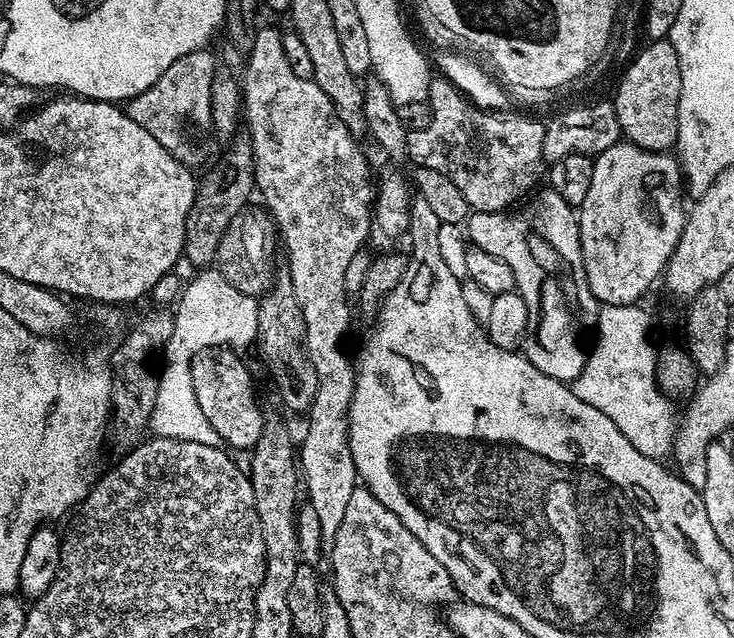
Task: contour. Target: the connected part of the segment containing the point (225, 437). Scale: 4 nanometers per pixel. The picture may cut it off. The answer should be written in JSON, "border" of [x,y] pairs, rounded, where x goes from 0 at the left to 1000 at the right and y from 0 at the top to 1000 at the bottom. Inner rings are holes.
{"border":[[[283,544],[264,555],[260,575],[270,636],[275,636],[275,649],[281,649],[286,668],[297,674],[301,691],[312,704],[343,705],[357,685],[361,647],[354,643],[354,633],[349,629],[346,591],[339,583],[328,553],[317,550],[315,544]]]}

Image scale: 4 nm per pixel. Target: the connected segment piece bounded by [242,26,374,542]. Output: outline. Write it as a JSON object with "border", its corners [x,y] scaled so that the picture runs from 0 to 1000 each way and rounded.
{"border":[[[350,42],[349,58],[345,60],[338,80],[341,80],[338,85],[338,102],[332,107],[332,119],[330,113],[331,177],[335,180],[335,201],[338,194],[338,202],[335,204],[341,212],[346,248],[349,249],[349,292],[353,306],[360,306],[361,321],[358,320],[358,324],[368,334],[379,359],[380,371],[384,375],[384,382],[387,376],[387,389],[392,393],[390,423],[401,442],[401,461],[406,461],[406,480],[411,480],[411,498],[417,498],[414,547],[420,556],[422,574],[428,574],[428,586],[433,586],[433,605],[436,607],[431,613],[431,621],[422,630],[425,660],[421,661],[420,672],[414,677],[414,691],[410,693],[409,690],[406,696],[406,732],[411,741],[413,763],[416,766],[420,763],[418,788],[425,790],[429,803],[433,806],[437,843],[441,850],[451,850],[460,837],[460,824],[466,824],[466,810],[471,807],[471,792],[477,787],[477,774],[482,774],[482,768],[488,763],[488,748],[480,707],[477,705],[477,687],[474,685],[474,650],[477,649],[477,636],[482,624],[485,578],[481,566],[475,560],[474,564],[469,560],[469,552],[463,547],[463,538],[467,536],[469,525],[474,520],[474,506],[480,502],[480,483],[474,478],[475,466],[469,456],[471,417],[477,417],[477,404],[482,404],[482,398],[488,398],[497,387],[496,375],[501,370],[501,357],[504,361],[508,356],[510,270],[507,276],[505,266],[501,265],[501,251],[496,246],[495,235],[490,234],[492,221],[481,213],[480,205],[466,191],[466,185],[460,185],[450,154],[444,154],[444,147],[439,147],[439,141],[426,125],[406,122],[406,116],[401,116],[401,110],[392,96],[392,77],[387,72],[387,58],[380,49],[376,52],[371,44]]]}

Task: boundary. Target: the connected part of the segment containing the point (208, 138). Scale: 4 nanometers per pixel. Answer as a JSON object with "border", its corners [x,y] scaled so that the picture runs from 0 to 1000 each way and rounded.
{"border":[[[271,75],[243,91],[237,103],[204,135],[204,141],[193,141],[193,147],[172,163],[174,182],[183,185],[193,204],[204,204],[238,251],[257,260],[282,259],[283,243],[289,238],[292,202],[286,138],[294,121],[297,96],[286,83]]]}

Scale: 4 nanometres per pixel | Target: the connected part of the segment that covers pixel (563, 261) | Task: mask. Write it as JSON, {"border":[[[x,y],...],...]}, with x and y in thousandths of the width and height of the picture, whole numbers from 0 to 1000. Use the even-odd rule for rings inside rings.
{"border":[[[755,299],[734,301],[729,303],[730,315],[715,326],[703,323],[684,332],[644,331],[635,346],[635,359],[647,387],[684,404],[684,411],[700,423],[704,453],[719,481],[719,517],[714,522],[711,552],[718,558],[721,572],[738,580],[738,586],[755,599],[778,599],[793,586],[798,574],[802,553],[798,541],[816,509],[820,478],[804,455],[804,442],[798,436],[790,384],[790,348],[781,321],[772,320]]]}

